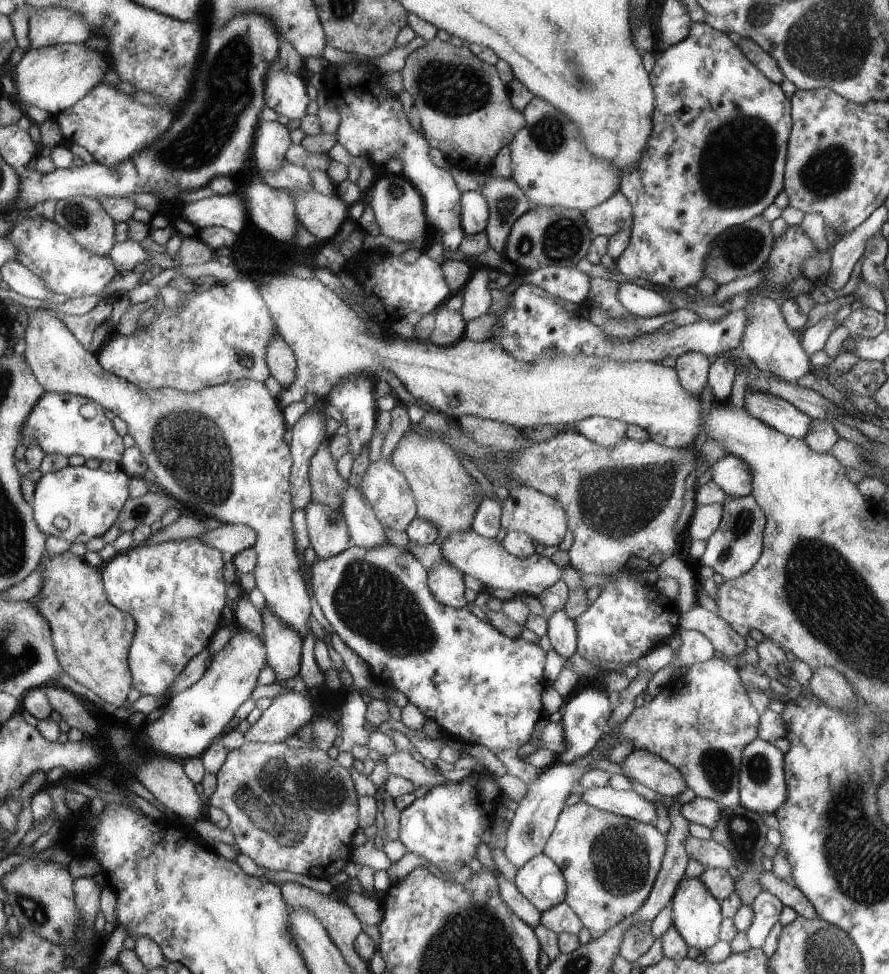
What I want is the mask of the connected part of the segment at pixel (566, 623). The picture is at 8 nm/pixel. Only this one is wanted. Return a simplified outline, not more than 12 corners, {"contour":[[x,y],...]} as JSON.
{"contour":[[558,611],[548,618],[551,650],[569,660],[577,652],[574,620]]}

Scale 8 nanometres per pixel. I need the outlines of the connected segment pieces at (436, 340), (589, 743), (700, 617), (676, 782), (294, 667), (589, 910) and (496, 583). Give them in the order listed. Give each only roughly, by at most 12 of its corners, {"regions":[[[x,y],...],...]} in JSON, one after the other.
{"regions":[[[436,309],[427,342],[452,346],[464,338],[466,324],[458,310]],[[597,684],[563,704],[568,750],[557,763],[574,763],[606,734],[613,703]],[[696,604],[681,614],[680,630],[697,631],[727,658],[746,640],[716,613]],[[634,748],[620,766],[628,778],[663,796],[689,788],[680,769]],[[268,607],[262,644],[275,682],[299,675],[302,640]],[[565,806],[543,855],[602,936],[636,914],[668,838],[654,823]],[[454,532],[445,560],[484,589],[540,597],[562,579],[551,558],[517,558],[496,539]]]}

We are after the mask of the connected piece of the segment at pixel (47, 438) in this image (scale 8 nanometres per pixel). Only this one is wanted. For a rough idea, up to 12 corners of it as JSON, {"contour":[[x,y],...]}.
{"contour":[[48,391],[22,438],[45,454],[119,463],[100,404]]}

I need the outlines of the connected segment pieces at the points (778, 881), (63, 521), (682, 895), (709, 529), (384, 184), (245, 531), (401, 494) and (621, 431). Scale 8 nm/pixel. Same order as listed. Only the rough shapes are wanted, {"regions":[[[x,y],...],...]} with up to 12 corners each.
{"regions":[[[762,870],[764,891],[807,920],[818,917],[814,906],[791,880]],[[66,466],[36,482],[42,534],[103,536],[130,499],[124,471]],[[699,877],[674,892],[673,926],[704,953],[725,916]],[[722,504],[696,505],[688,534],[708,540],[721,527]],[[406,176],[374,181],[370,206],[382,235],[426,234],[425,202]],[[222,524],[198,540],[232,558],[255,547],[247,525]],[[391,457],[370,462],[356,490],[384,528],[404,532],[417,500]],[[592,416],[573,428],[598,445],[616,446],[628,425]]]}

